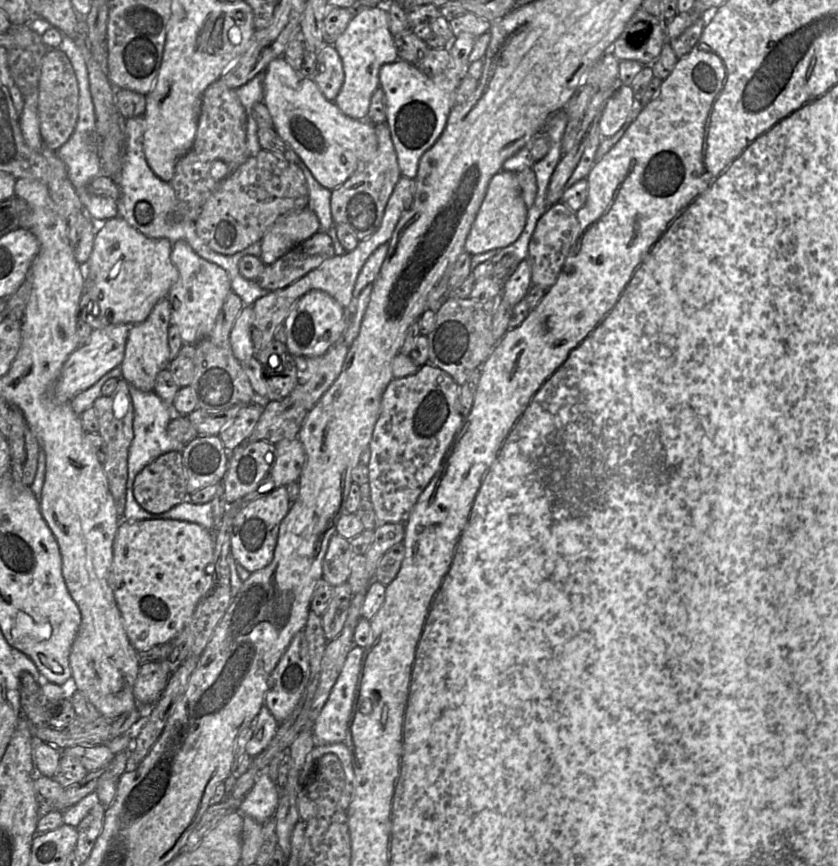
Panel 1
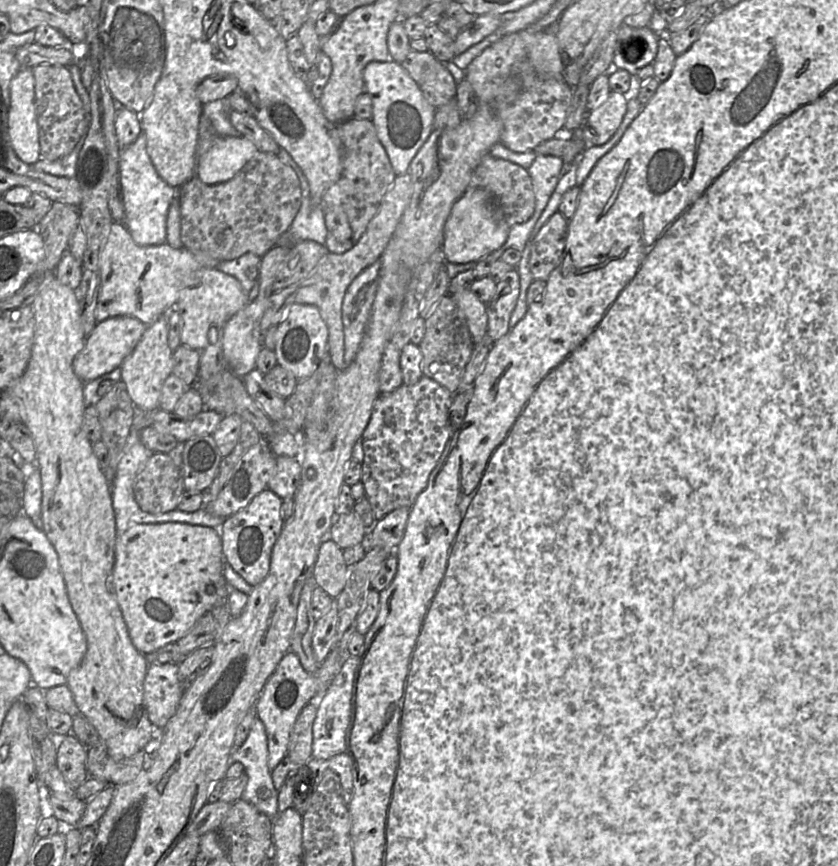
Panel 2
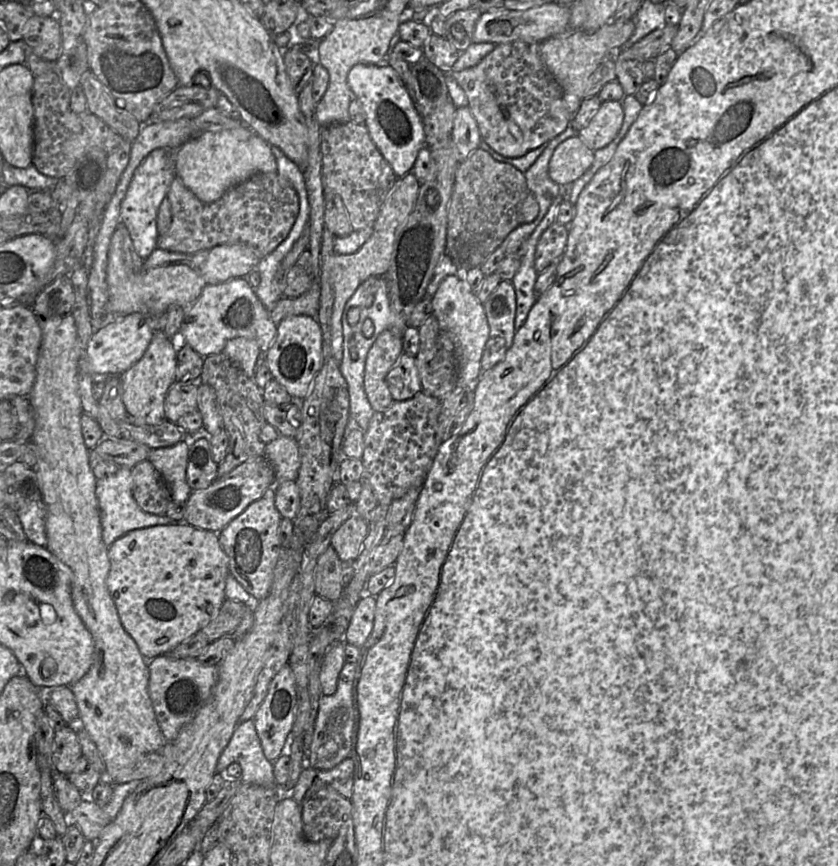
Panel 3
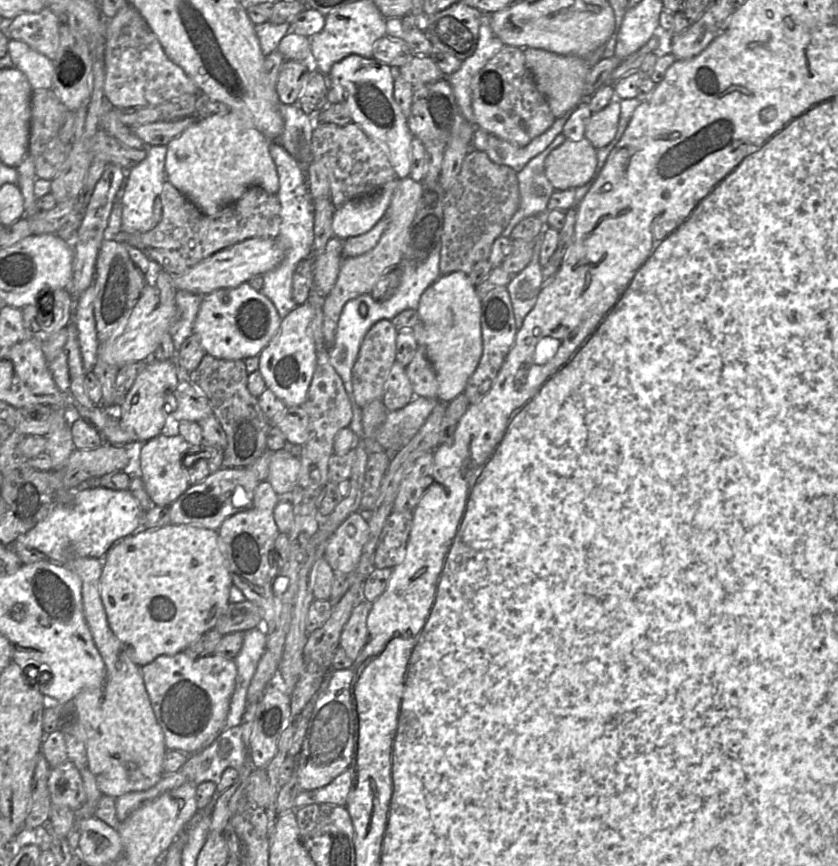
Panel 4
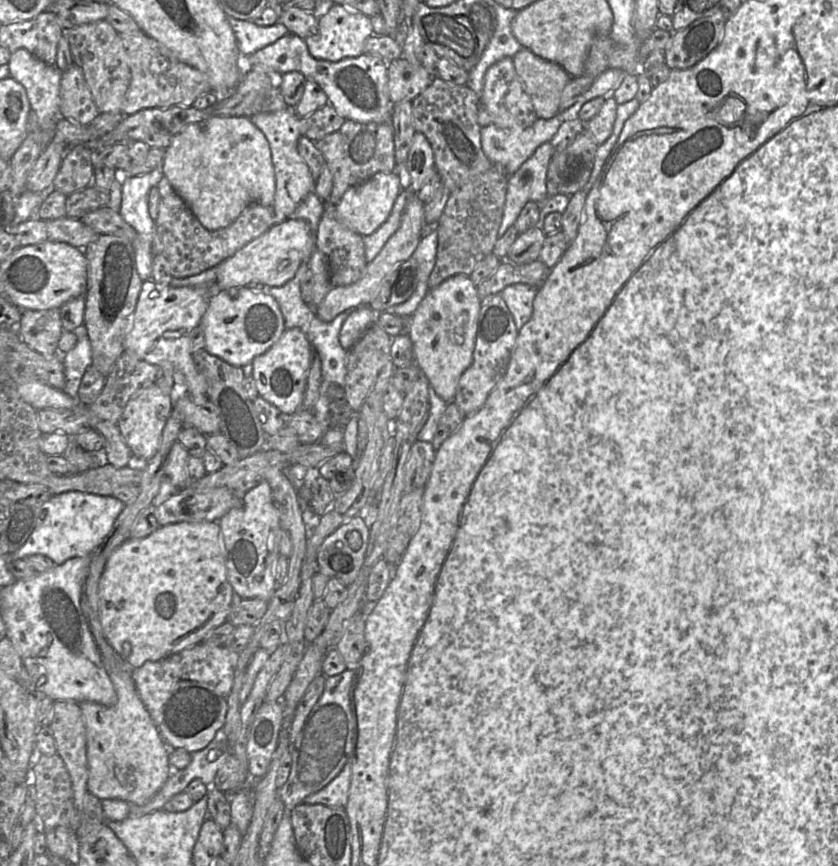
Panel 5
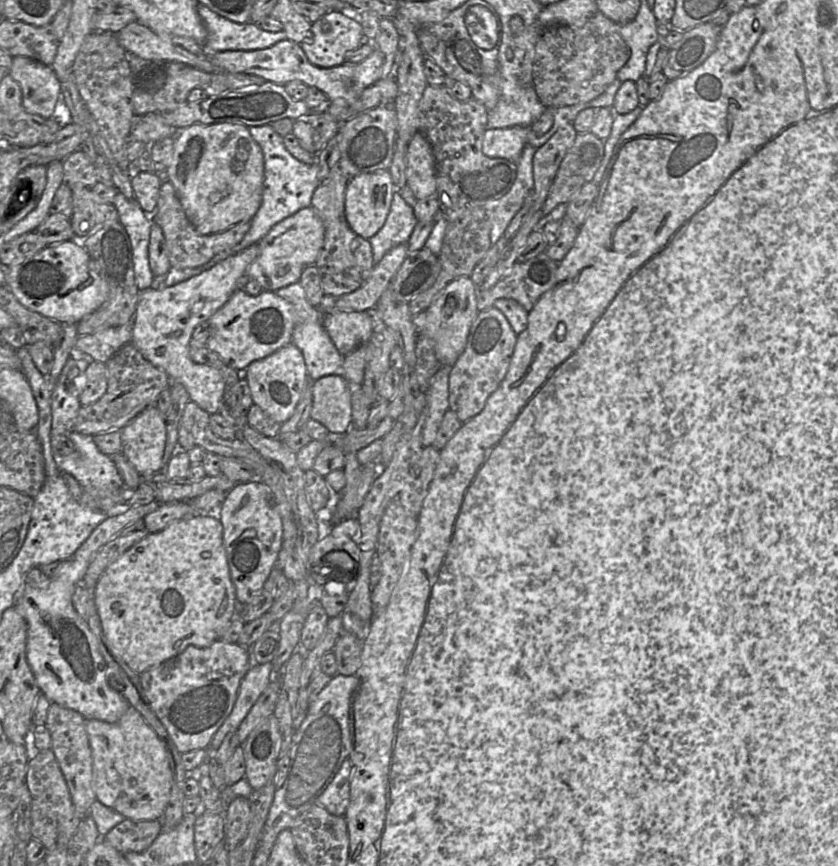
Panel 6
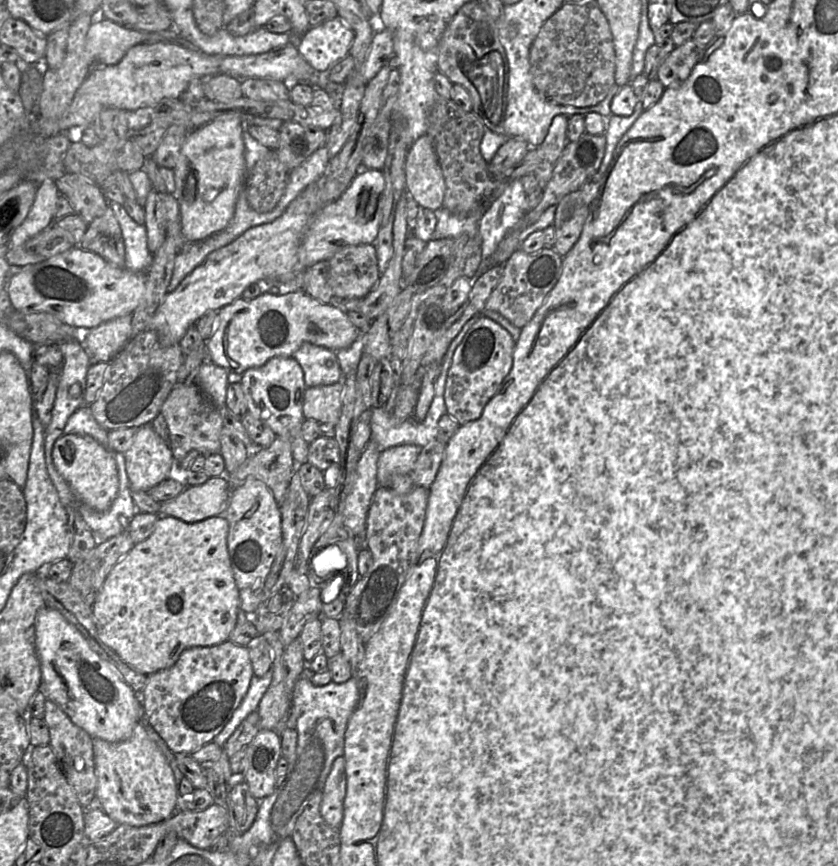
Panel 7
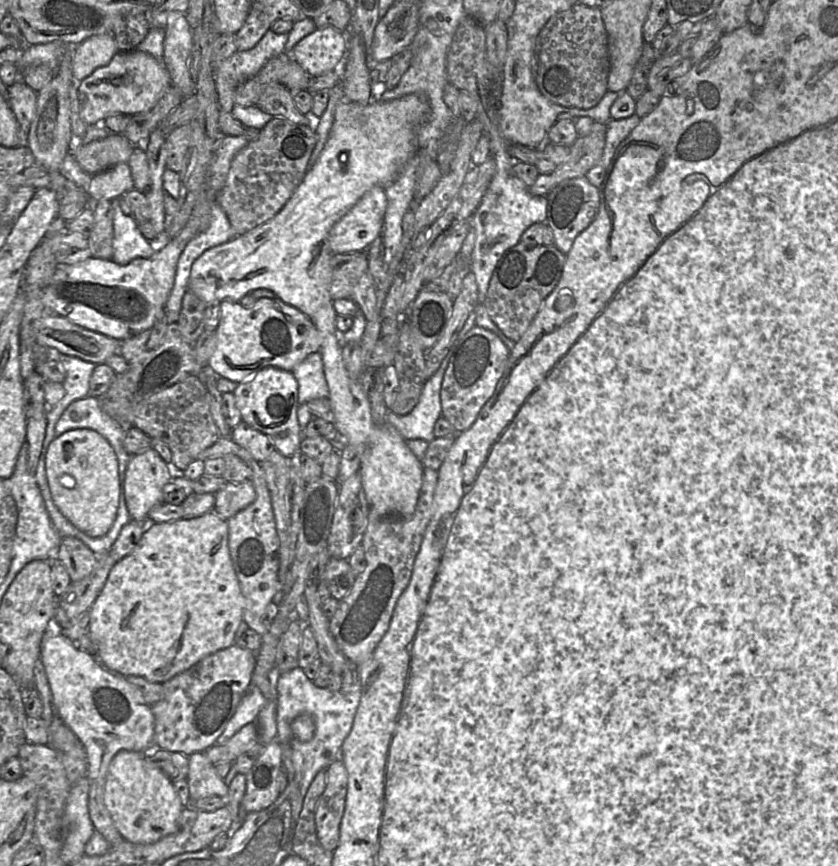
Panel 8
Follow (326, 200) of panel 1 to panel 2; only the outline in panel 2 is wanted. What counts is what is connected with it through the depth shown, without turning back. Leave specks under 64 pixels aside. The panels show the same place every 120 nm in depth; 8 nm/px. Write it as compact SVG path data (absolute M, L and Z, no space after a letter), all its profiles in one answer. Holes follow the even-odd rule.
M280 149L276 155L285 165L290 166L295 171L301 184L301 206L287 232L296 242L312 240L325 245L328 235L328 229L325 225L325 212L321 206L313 207L311 205L307 178L286 150Z

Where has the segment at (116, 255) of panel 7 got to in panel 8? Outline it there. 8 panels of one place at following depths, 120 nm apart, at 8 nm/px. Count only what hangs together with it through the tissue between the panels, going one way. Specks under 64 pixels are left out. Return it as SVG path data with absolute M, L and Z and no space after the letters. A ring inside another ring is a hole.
M110 200L91 201L88 205L94 212L94 226L87 237L93 257L111 259L113 255L113 208Z

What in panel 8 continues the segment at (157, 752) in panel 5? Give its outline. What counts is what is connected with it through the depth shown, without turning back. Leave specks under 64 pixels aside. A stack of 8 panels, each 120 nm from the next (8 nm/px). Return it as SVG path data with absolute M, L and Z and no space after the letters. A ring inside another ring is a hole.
M128 750L119 751L108 766L104 785L104 804L122 838L132 843L142 844L155 843L161 838L176 832L183 809L172 780L149 761L143 752Z

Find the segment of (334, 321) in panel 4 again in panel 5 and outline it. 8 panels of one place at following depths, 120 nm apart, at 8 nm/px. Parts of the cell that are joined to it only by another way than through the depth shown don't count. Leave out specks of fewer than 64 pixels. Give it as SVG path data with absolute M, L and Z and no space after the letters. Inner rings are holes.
M413 193L408 199L401 216L401 223L397 231L388 239L377 256L367 264L364 275L355 283L347 286L331 287L323 301L314 309L317 317L323 322L331 322L340 313L348 309L357 309L359 307L367 307L376 297L379 289L385 283L388 276L400 264L409 259L415 251L420 239L421 228L425 222L424 206L418 197L417 193Z

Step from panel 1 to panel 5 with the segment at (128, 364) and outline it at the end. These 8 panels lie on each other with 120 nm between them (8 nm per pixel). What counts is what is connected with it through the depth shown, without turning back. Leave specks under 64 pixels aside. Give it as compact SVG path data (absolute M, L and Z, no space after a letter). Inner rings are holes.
M156 383L141 388L131 397L117 425L133 455L147 461L155 456L162 442L163 430L174 408L174 403L175 400L165 394Z

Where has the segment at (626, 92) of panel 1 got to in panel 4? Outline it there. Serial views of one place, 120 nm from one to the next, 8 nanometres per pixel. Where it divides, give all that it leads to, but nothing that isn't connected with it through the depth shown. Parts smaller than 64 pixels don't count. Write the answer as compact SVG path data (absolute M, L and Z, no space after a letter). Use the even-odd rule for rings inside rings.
M614 99L605 108L592 114L585 128L585 138L594 148L604 148L614 139L620 111L620 100Z

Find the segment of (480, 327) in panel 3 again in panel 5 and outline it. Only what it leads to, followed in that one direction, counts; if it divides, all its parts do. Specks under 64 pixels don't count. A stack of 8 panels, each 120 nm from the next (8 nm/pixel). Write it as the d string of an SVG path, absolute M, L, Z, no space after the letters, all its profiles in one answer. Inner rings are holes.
M454 275L428 291L409 318L407 334L413 344L414 362L438 396L452 402L459 379L473 361L481 300L470 277Z

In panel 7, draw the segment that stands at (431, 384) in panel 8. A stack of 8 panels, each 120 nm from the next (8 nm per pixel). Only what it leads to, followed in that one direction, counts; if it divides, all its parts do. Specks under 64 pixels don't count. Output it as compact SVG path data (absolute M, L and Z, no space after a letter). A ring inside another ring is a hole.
M456 335L455 338L452 340L442 362L442 367L440 374L438 375L435 387L434 387L434 397L428 413L425 419L422 422L418 422L415 420L413 416L405 419L405 420L398 420L395 416L388 412L385 408L370 408L371 411L371 419L370 419L370 426L371 426L371 440L373 440L376 444L378 449L382 452L387 449L390 449L395 446L405 445L405 444L412 444L418 447L424 447L428 443L436 440L437 432L438 432L438 422L442 415L446 413L446 406L444 400L444 391L445 391L445 384L448 375L449 368L452 363L452 357L454 355L455 350L462 342L464 335Z

